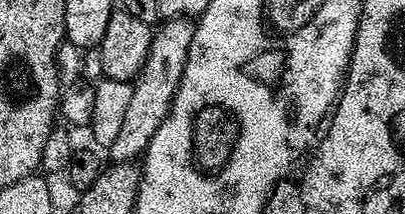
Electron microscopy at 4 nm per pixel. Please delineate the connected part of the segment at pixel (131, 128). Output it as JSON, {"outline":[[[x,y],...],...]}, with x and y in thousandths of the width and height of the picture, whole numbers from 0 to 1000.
{"outline":[[[412,93],[380,145],[363,290],[328,388],[331,421],[321,453],[319,505],[311,509],[309,561],[301,565],[299,617],[269,687],[277,762],[341,743],[363,696],[368,654],[378,654],[378,617],[398,598],[422,477],[432,463],[432,421],[442,407],[467,206],[479,164],[481,126],[462,93]]]}

